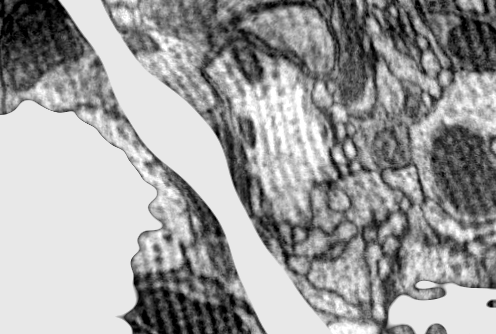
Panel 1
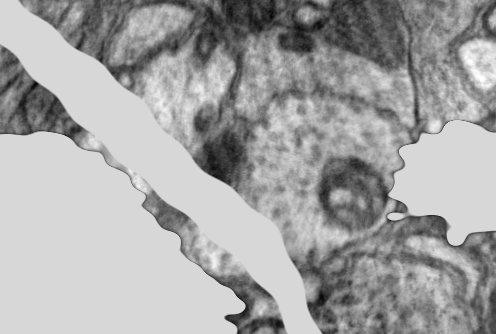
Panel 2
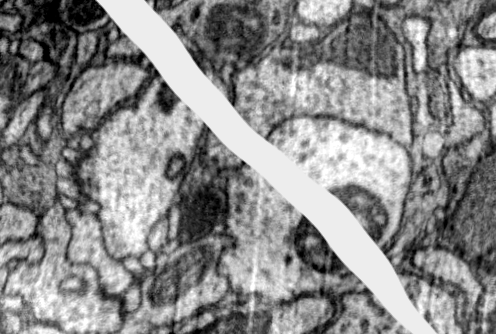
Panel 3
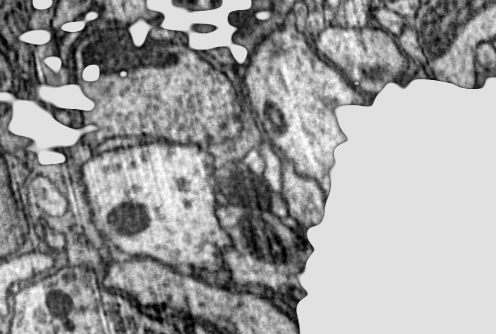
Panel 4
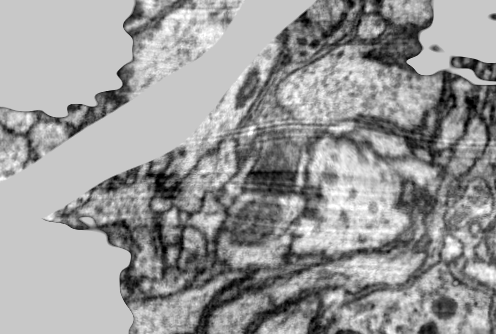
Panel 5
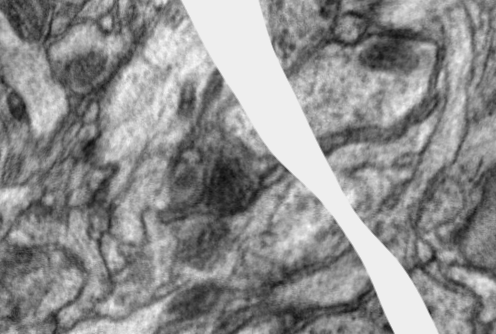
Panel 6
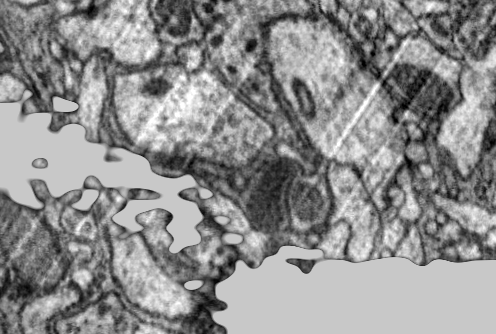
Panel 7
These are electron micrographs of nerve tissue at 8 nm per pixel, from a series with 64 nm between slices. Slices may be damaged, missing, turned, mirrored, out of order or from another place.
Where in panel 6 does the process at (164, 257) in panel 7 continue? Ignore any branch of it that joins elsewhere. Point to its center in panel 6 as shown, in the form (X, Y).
(378, 188)

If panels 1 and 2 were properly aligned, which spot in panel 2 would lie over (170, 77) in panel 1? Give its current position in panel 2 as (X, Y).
(269, 80)

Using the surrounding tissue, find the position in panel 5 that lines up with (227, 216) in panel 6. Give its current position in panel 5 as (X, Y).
(284, 197)

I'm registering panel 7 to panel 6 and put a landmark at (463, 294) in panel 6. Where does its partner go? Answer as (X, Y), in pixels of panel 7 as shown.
(68, 318)

